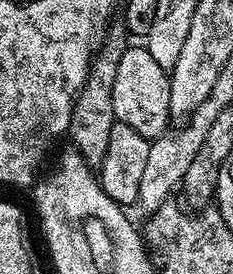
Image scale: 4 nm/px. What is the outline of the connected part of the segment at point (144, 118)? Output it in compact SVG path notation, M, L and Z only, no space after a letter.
M130 44L123 51L119 59L119 67L115 67L115 87L111 91L111 103L113 104L113 116L118 121L127 123L139 135L150 139L156 139L170 128L171 118L171 83L170 74L151 55L148 47L141 49L137 45Z

